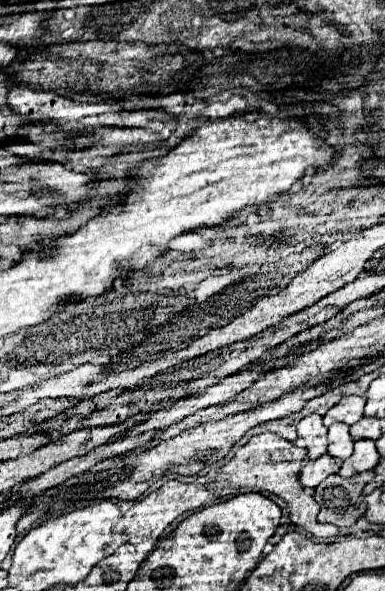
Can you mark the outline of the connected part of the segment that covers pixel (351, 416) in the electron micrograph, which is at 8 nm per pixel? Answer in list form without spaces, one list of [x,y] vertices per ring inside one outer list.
[[[358,395],[342,397],[342,401],[324,415],[324,425],[330,427],[332,423],[338,423],[338,421],[346,425],[354,425],[358,419],[364,417],[364,405],[366,405],[364,397],[358,397]]]

